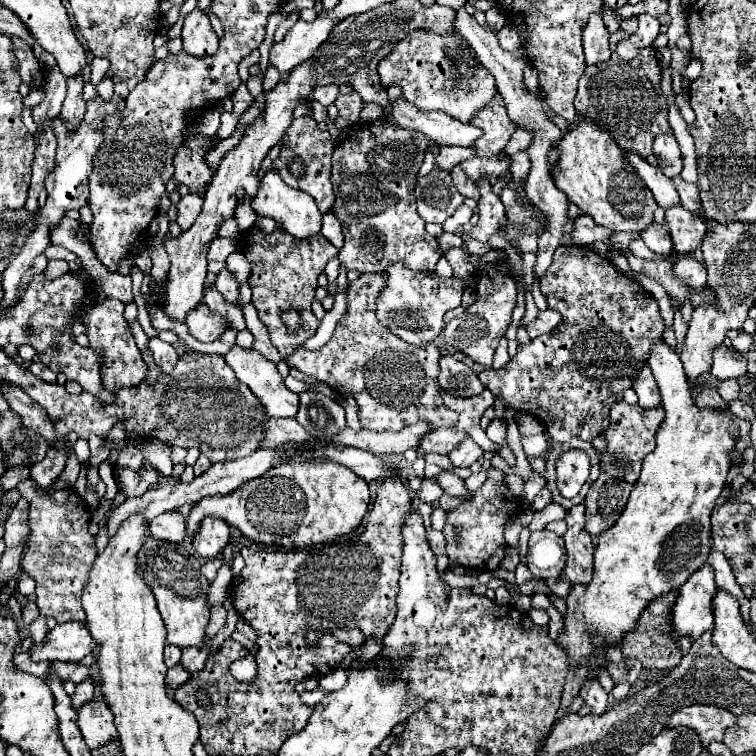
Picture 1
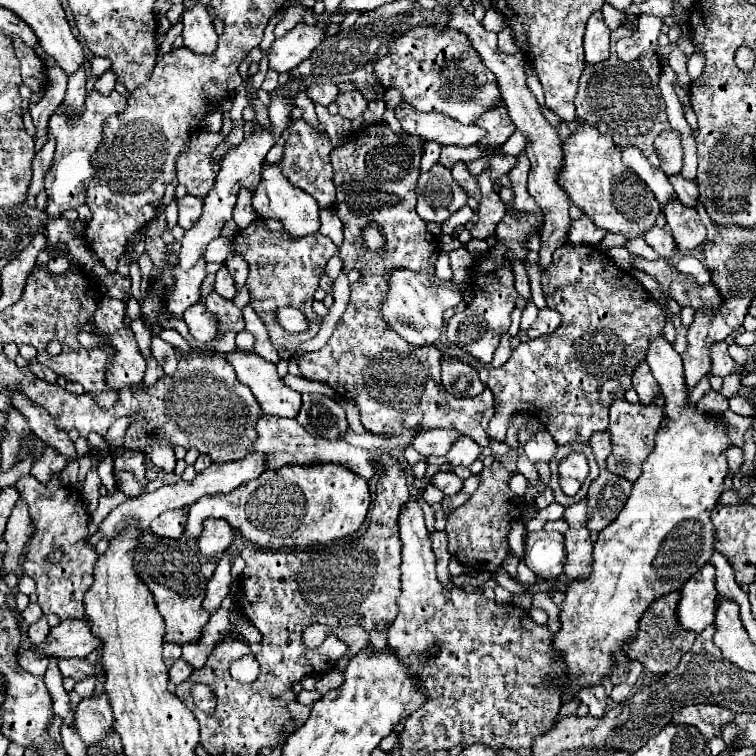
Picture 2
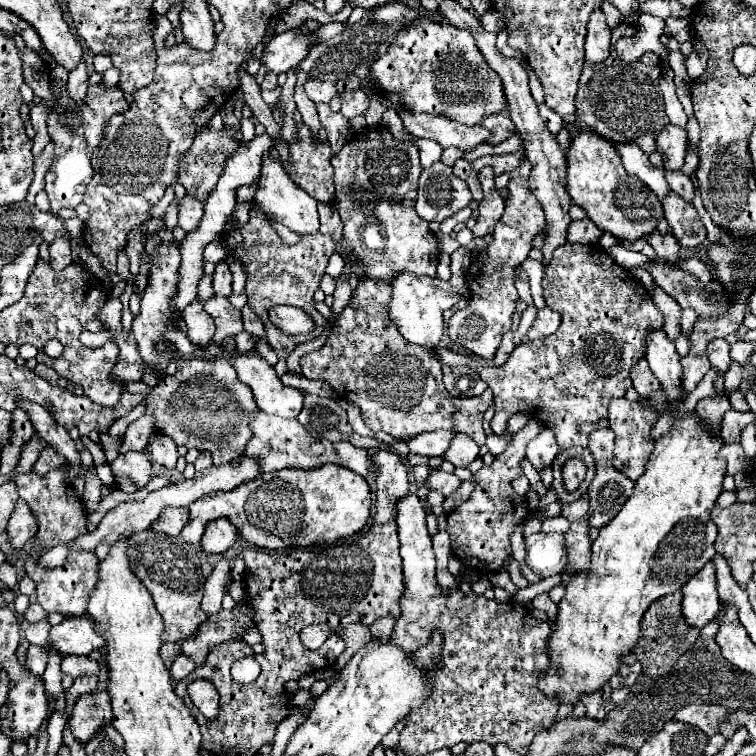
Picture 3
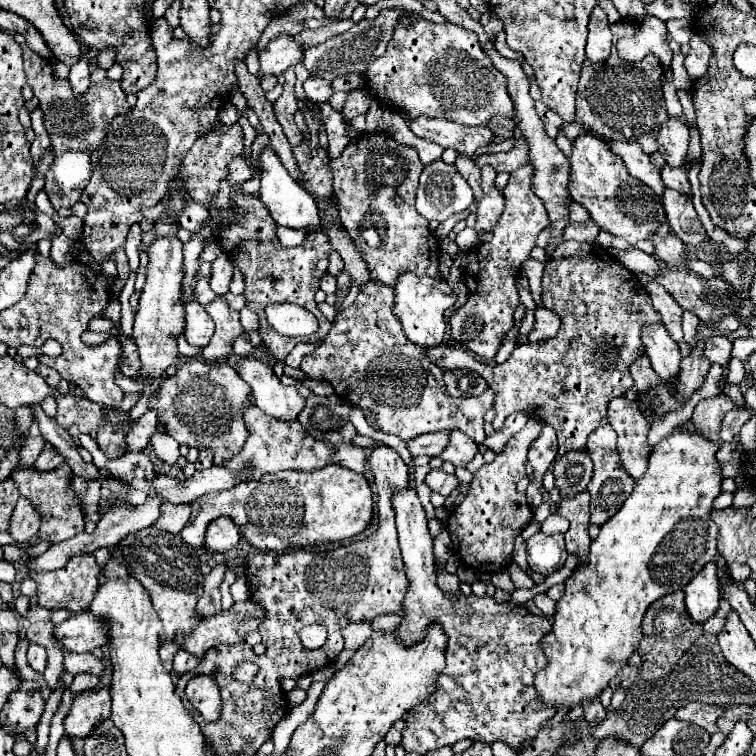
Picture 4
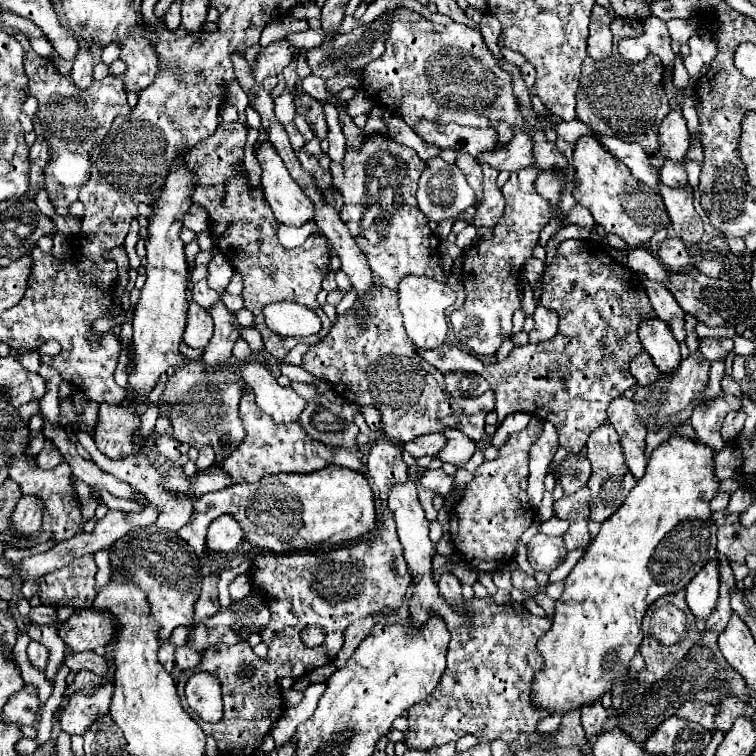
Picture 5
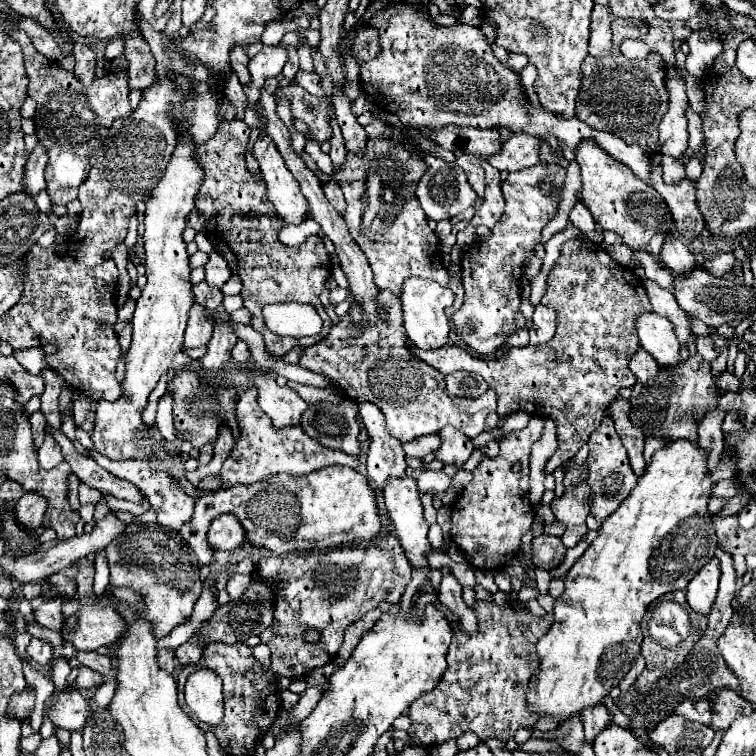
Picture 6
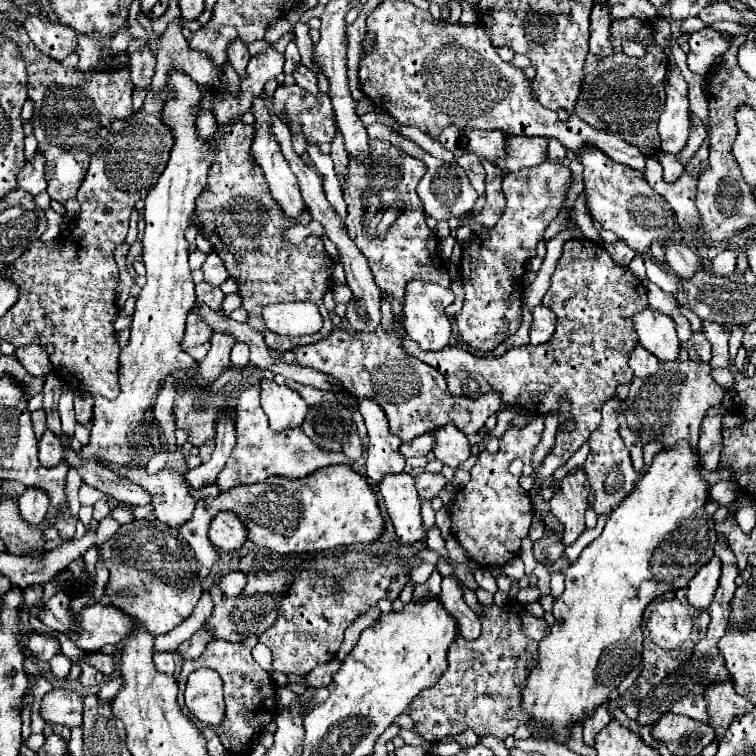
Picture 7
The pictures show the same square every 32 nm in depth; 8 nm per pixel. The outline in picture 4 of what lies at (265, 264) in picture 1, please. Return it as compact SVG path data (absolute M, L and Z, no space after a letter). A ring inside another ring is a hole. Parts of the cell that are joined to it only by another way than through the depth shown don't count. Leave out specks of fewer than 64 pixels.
M236 184L236 188L232 188L232 212L228 212L228 216L224 216L224 224L220 224L220 232L216 232L214 240L224 250L224 254L230 258L230 262L236 268L240 268L240 272L244 274L246 308L250 308L252 312L258 314L262 342L264 342L266 350L276 360L282 362L296 344L320 342L330 332L332 322L318 310L314 294L320 288L322 276L326 274L328 254L330 254L332 246L330 246L330 240L326 234L312 232L306 236L302 246L282 248L280 240L276 238L276 228L278 228L278 224L272 220L272 214L264 208L258 194L250 194L250 196L242 194L242 184ZM274 302L292 302L292 304L300 304L300 306L308 308L320 320L320 330L312 336L286 338L286 342L284 342L284 336L274 332L268 326L266 316L264 316L264 308Z

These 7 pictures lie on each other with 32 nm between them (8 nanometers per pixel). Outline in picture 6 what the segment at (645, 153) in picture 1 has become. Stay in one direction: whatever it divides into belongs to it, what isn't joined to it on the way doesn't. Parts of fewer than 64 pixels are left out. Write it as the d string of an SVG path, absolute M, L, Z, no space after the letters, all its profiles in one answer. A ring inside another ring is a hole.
M614 32L614 50L608 58L586 56L582 62L582 86L576 100L576 116L594 130L620 136L628 144L638 144L646 156L660 152L658 124L668 108L664 86L666 64L658 52L650 52L644 60L628 60L620 52L620 36Z

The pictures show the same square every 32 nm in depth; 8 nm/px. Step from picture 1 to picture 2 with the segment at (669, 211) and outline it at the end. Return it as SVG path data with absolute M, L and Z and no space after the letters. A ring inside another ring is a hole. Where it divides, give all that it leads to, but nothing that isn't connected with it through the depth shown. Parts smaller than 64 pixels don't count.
M678 198L664 204L664 216L680 250L694 250L706 240L706 226L700 222L696 208L688 208Z

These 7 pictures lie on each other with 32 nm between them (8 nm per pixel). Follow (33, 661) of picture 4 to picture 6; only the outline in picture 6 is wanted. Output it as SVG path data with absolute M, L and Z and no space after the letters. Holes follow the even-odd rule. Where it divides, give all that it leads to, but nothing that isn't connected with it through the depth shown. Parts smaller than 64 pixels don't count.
M32 638L28 644L28 654L32 660L36 660L38 664L48 664L54 656L54 646L46 640L40 638Z

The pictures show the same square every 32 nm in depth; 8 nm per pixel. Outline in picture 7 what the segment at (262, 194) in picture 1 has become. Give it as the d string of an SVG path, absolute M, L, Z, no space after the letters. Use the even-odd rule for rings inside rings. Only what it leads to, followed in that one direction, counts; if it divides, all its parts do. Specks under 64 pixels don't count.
M266 84L264 86L264 92L254 98L252 102L252 114L256 118L256 124L254 124L254 144L252 144L252 156L254 160L260 164L260 168L264 170L264 176L268 180L268 186L270 186L270 194L272 198L280 204L280 208L290 216L290 218L298 218L300 212L306 208L302 196L300 196L300 188L298 188L298 180L296 176L292 176L292 170L288 168L288 162L284 160L284 154L280 152L280 144L276 140L276 136L272 136L270 132L270 112L268 108L264 108L264 96L272 96L274 90L278 88L278 84Z

